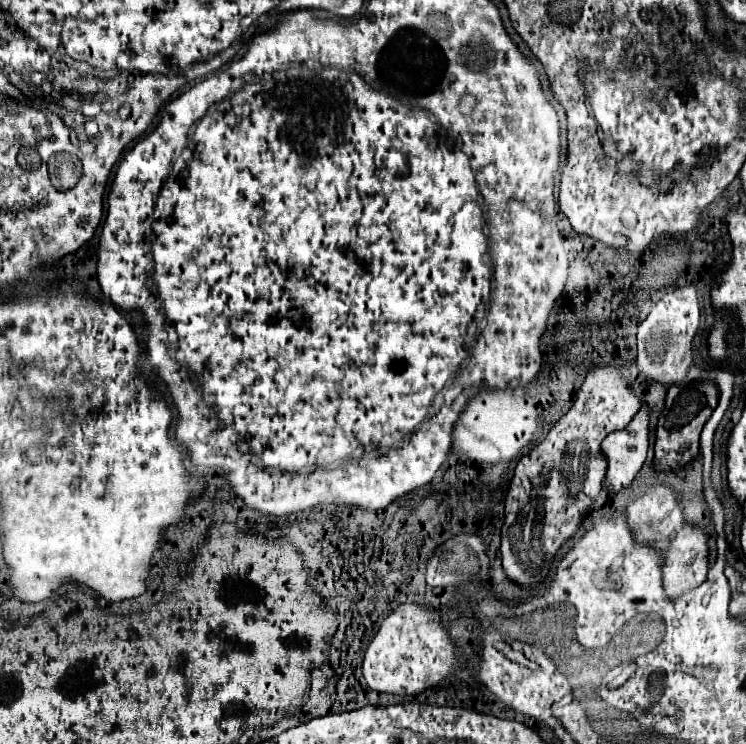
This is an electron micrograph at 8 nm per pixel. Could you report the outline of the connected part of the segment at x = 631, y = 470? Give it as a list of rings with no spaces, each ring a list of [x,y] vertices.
[[[643,405],[625,429],[613,431],[601,443],[607,457],[605,479],[615,491],[627,487],[645,463],[649,447],[649,413],[651,407]]]

